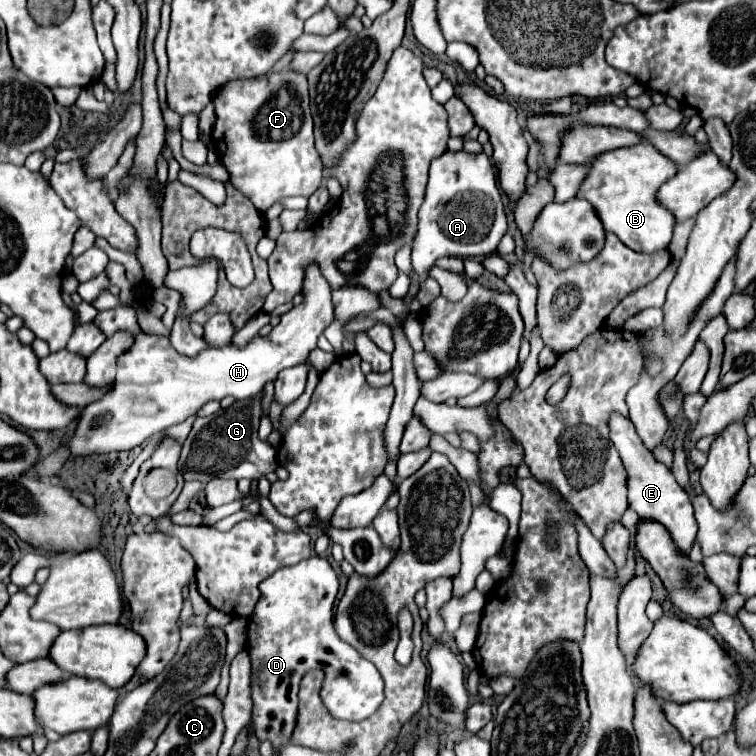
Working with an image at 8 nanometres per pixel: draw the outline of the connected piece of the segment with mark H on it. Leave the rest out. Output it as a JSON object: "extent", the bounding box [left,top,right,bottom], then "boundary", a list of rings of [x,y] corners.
{"extent":[52,262,332,456],"boundary":[[[316,262],[306,264],[302,304],[284,314],[280,324],[274,326],[266,338],[256,336],[244,348],[206,348],[198,356],[188,358],[178,354],[166,336],[142,332],[136,322],[136,312],[130,306],[98,312],[94,322],[98,322],[106,336],[114,334],[114,330],[134,330],[134,334],[138,334],[138,342],[134,342],[134,346],[122,354],[122,358],[118,358],[116,384],[110,394],[82,410],[78,426],[70,436],[60,430],[52,432],[52,436],[58,436],[60,442],[64,442],[64,446],[72,452],[72,456],[100,456],[132,450],[144,444],[156,432],[184,422],[208,400],[222,400],[224,396],[242,400],[258,394],[266,382],[276,380],[280,370],[304,362],[308,354],[316,350],[318,338],[324,334],[332,320],[332,290]]]}

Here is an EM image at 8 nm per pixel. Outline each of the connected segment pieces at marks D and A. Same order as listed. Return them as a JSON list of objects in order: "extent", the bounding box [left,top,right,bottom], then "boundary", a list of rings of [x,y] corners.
[{"extent":[246,556,384,748],"boundary":[[[312,556],[304,562],[298,562],[296,566],[276,570],[270,578],[266,578],[260,584],[260,600],[254,608],[254,612],[248,618],[248,640],[246,650],[252,660],[252,730],[256,730],[256,738],[260,742],[268,740],[272,748],[284,746],[296,726],[298,716],[298,684],[302,676],[316,668],[324,668],[325,678],[320,696],[326,708],[335,718],[360,722],[362,718],[368,718],[378,710],[378,706],[384,700],[384,682],[372,662],[368,662],[358,650],[354,650],[350,644],[342,642],[334,630],[334,600],[338,594],[338,576],[328,564],[326,558]]]},{"extent":[406,150,506,302],"boundary":[[[446,150],[442,156],[434,158],[430,164],[430,180],[426,186],[426,198],[422,204],[422,210],[418,214],[420,224],[418,224],[418,238],[414,240],[412,246],[412,266],[414,272],[410,274],[412,278],[412,286],[410,292],[406,294],[406,302],[412,294],[418,292],[418,282],[428,278],[428,270],[434,266],[434,262],[442,256],[478,256],[478,254],[488,254],[492,250],[496,250],[496,246],[500,244],[502,236],[506,234],[506,212],[504,212],[504,204],[500,198],[500,190],[496,188],[496,174],[494,174],[494,166],[490,162],[490,158],[480,152],[480,154],[472,154],[466,150],[460,152],[452,152]]]}]

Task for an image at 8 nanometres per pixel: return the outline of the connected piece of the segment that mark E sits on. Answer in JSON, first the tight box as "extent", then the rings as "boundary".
{"extent":[610,414,698,554],"boundary":[[[612,414],[610,440],[614,442],[614,446],[622,458],[622,464],[626,468],[626,474],[628,474],[628,506],[632,506],[640,518],[652,516],[656,522],[664,524],[666,530],[672,534],[676,546],[680,550],[684,550],[684,554],[688,554],[690,546],[696,538],[696,530],[698,530],[688,494],[676,484],[672,472],[650,454],[650,450],[638,438],[636,428],[628,418],[624,418],[620,414]]]}

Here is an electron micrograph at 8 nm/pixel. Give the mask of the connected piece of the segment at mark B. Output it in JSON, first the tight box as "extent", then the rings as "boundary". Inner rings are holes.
{"extent":[576,144,678,254],"boundary":[[[636,144],[598,154],[588,166],[590,170],[580,184],[576,198],[586,198],[594,206],[604,230],[614,232],[628,248],[636,252],[650,254],[654,250],[666,248],[676,222],[668,210],[662,210],[656,204],[654,196],[658,186],[672,178],[678,168],[650,144]]]}

